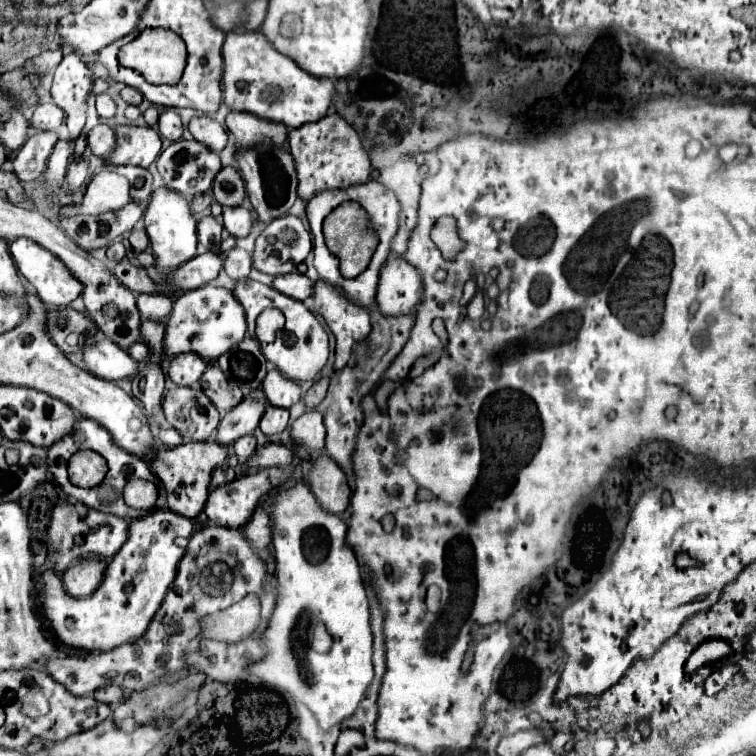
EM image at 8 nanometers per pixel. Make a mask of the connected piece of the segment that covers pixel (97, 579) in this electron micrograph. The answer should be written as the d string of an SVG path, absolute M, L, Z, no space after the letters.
M88 557L84 561L82 559L74 561L62 573L66 593L72 597L90 597L98 589L98 585L102 583L106 567L108 567L108 559L94 561L94 557Z

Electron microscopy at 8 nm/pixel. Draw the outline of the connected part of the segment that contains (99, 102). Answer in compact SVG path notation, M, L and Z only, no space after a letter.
M106 93L96 97L96 109L98 109L98 115L104 117L104 119L108 119L108 117L112 117L116 113L116 105L114 105L112 97L106 95Z

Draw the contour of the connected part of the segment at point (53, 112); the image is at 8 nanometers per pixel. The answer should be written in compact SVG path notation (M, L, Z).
M40 103L30 119L30 127L40 129L40 131L50 131L50 129L58 129L62 119L64 119L64 111L58 105Z

